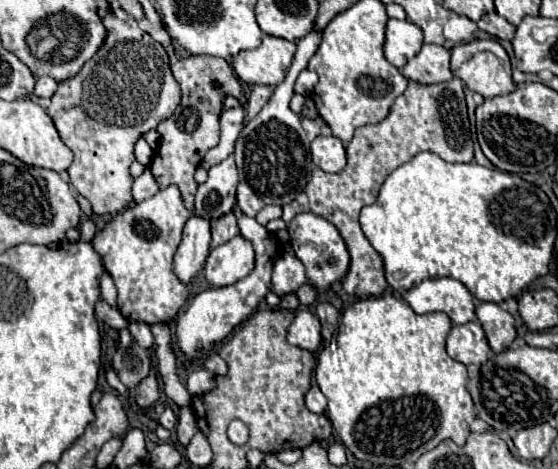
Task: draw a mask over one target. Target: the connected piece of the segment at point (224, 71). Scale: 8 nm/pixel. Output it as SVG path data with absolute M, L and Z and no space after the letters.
M189 55L177 59L171 65L171 71L181 87L181 103L177 105L175 113L157 127L161 141L153 155L153 163L149 167L161 189L165 189L167 185L177 185L181 189L185 207L193 211L195 191L197 191L197 183L193 175L205 151L219 143L219 115L223 111L223 101L227 97L245 101L247 97L241 89L239 79L235 77L233 69L225 59L207 57L207 55Z

